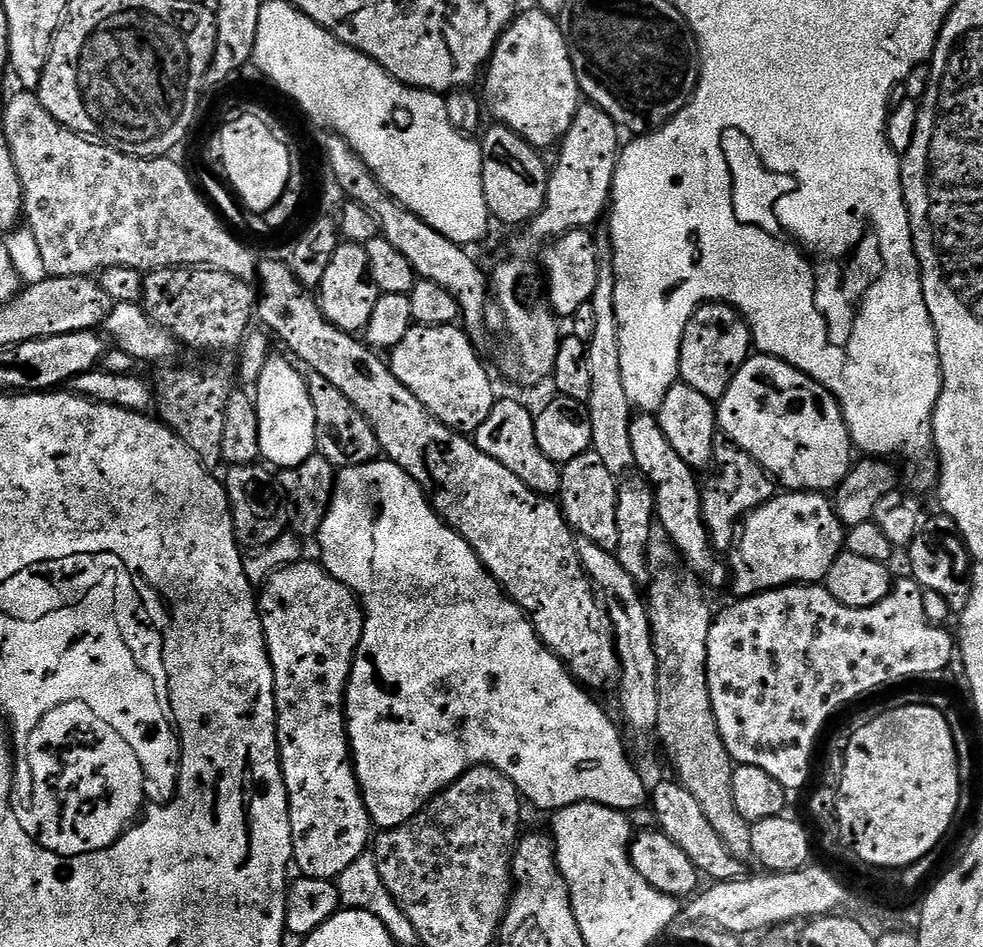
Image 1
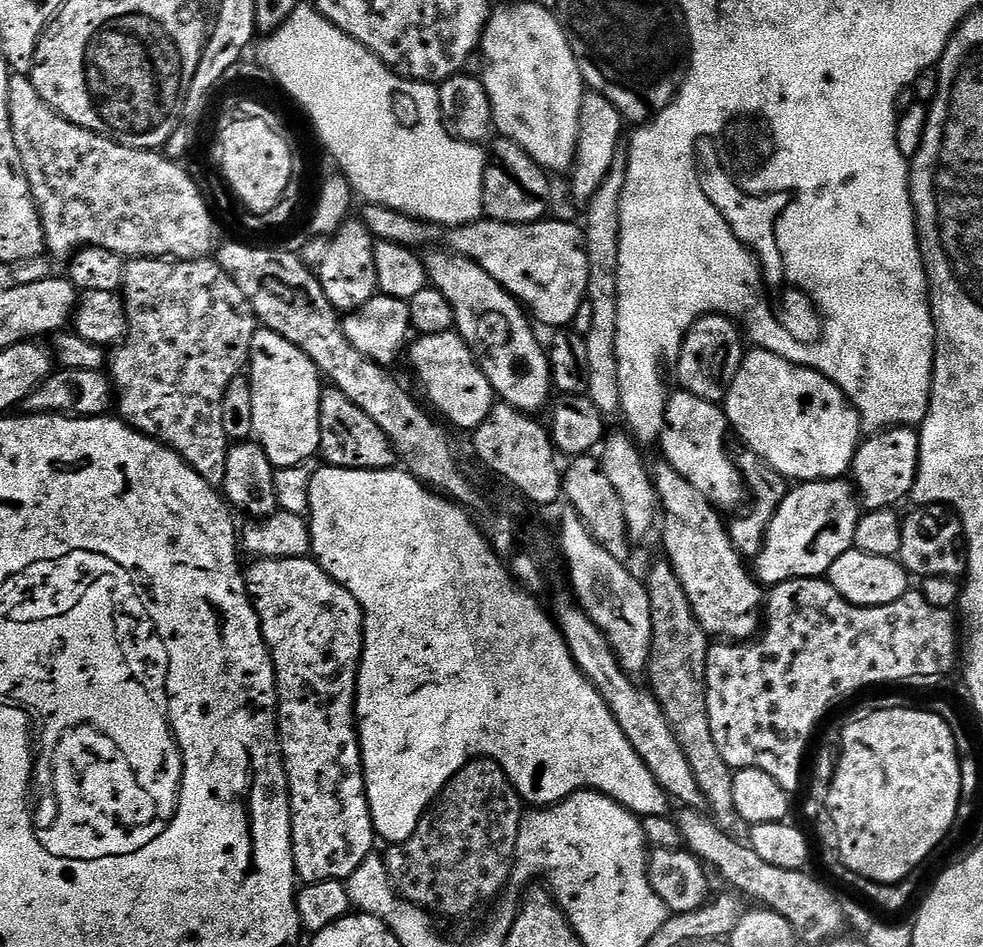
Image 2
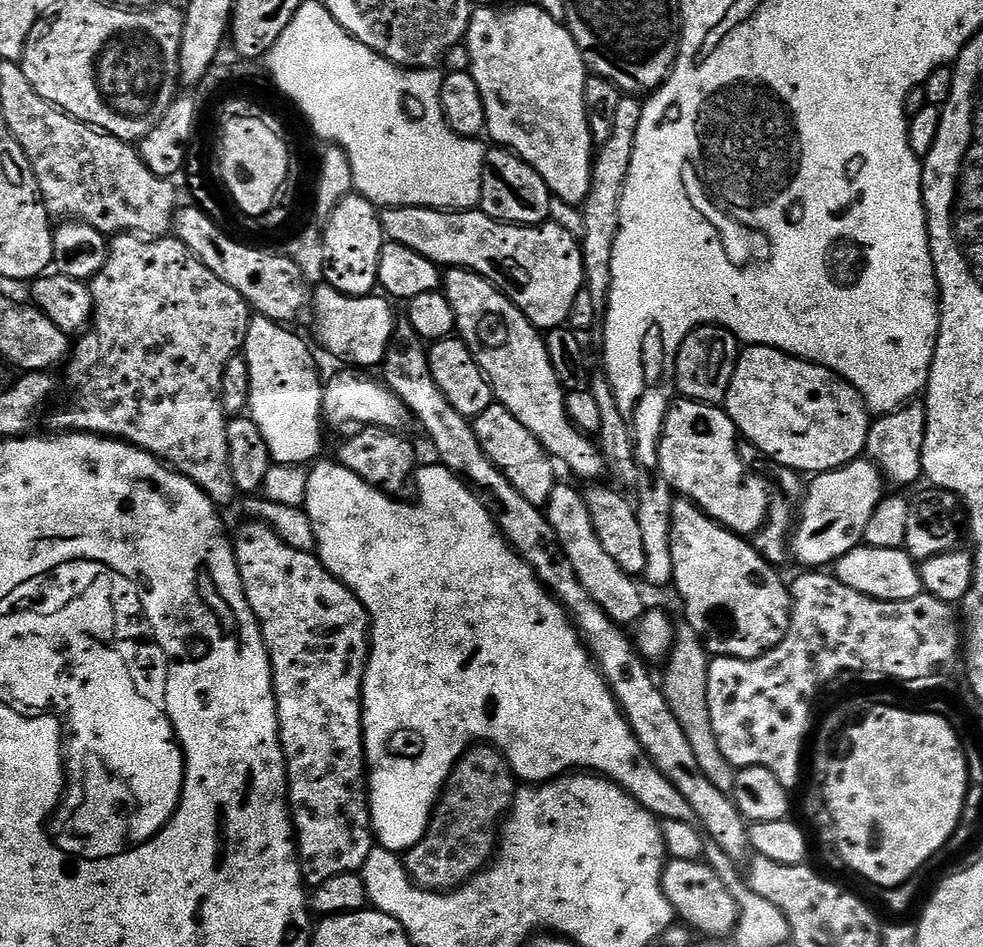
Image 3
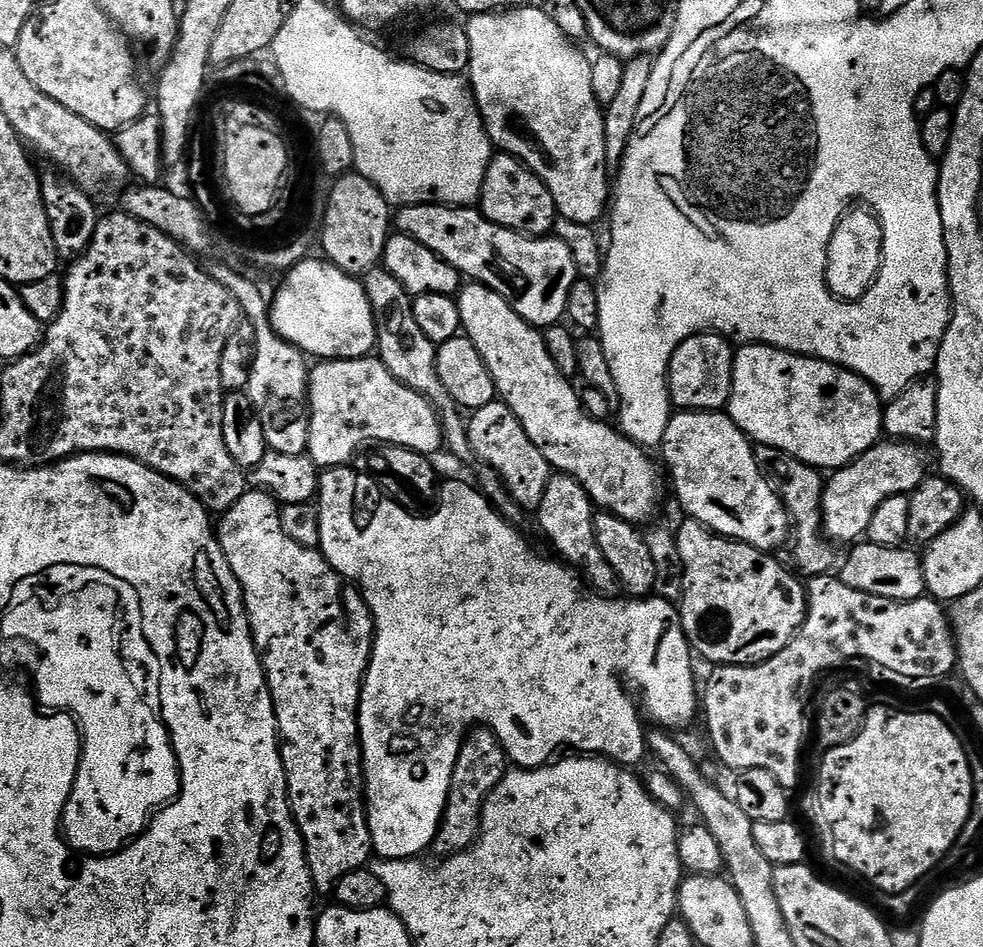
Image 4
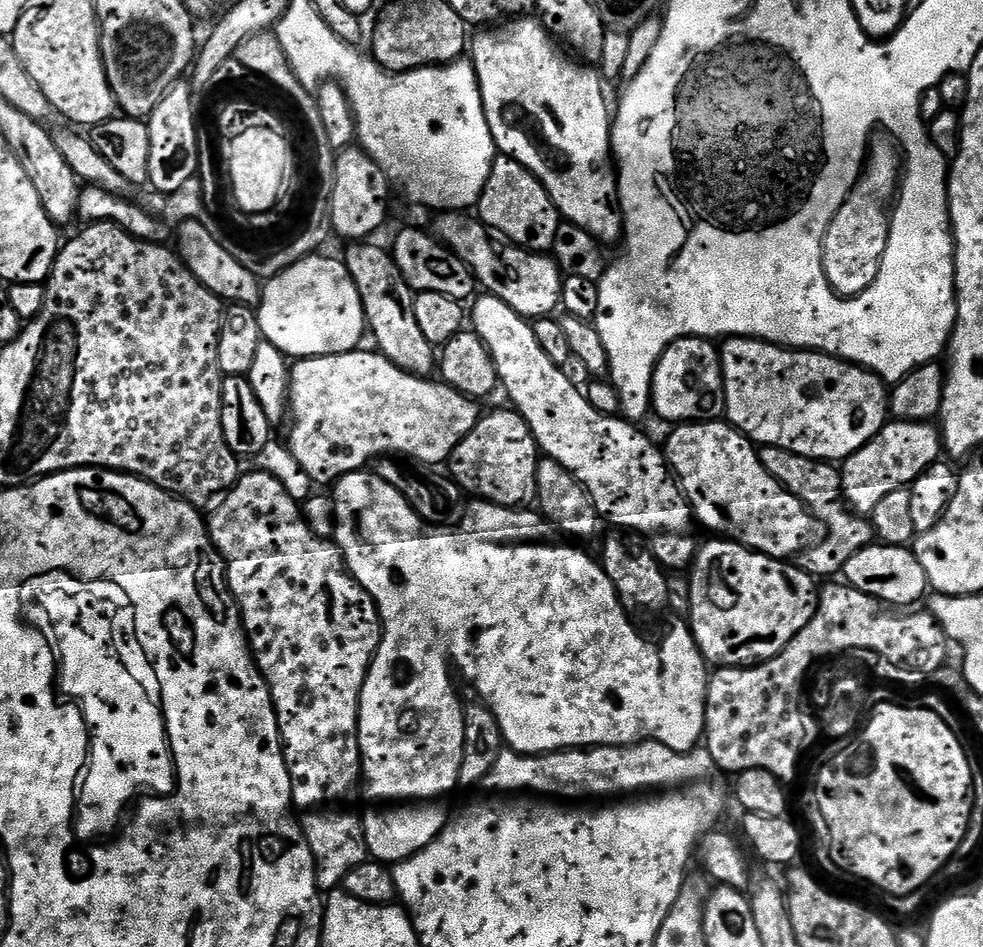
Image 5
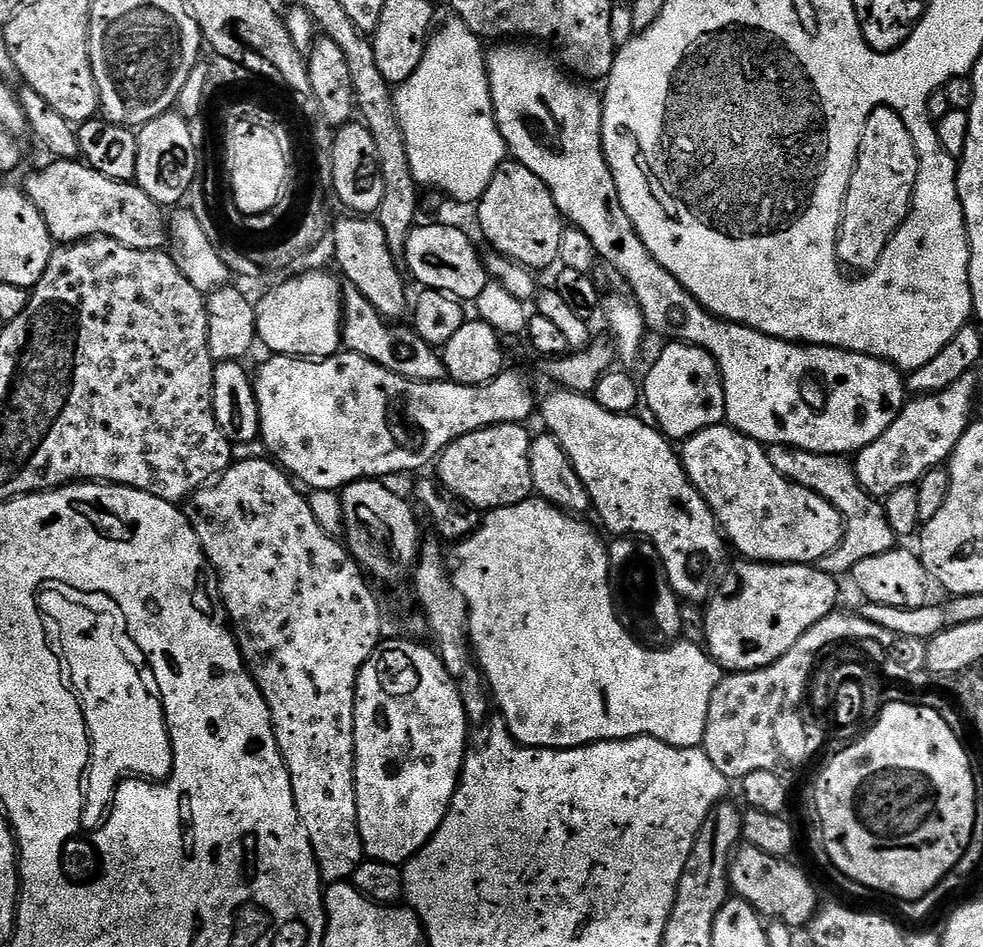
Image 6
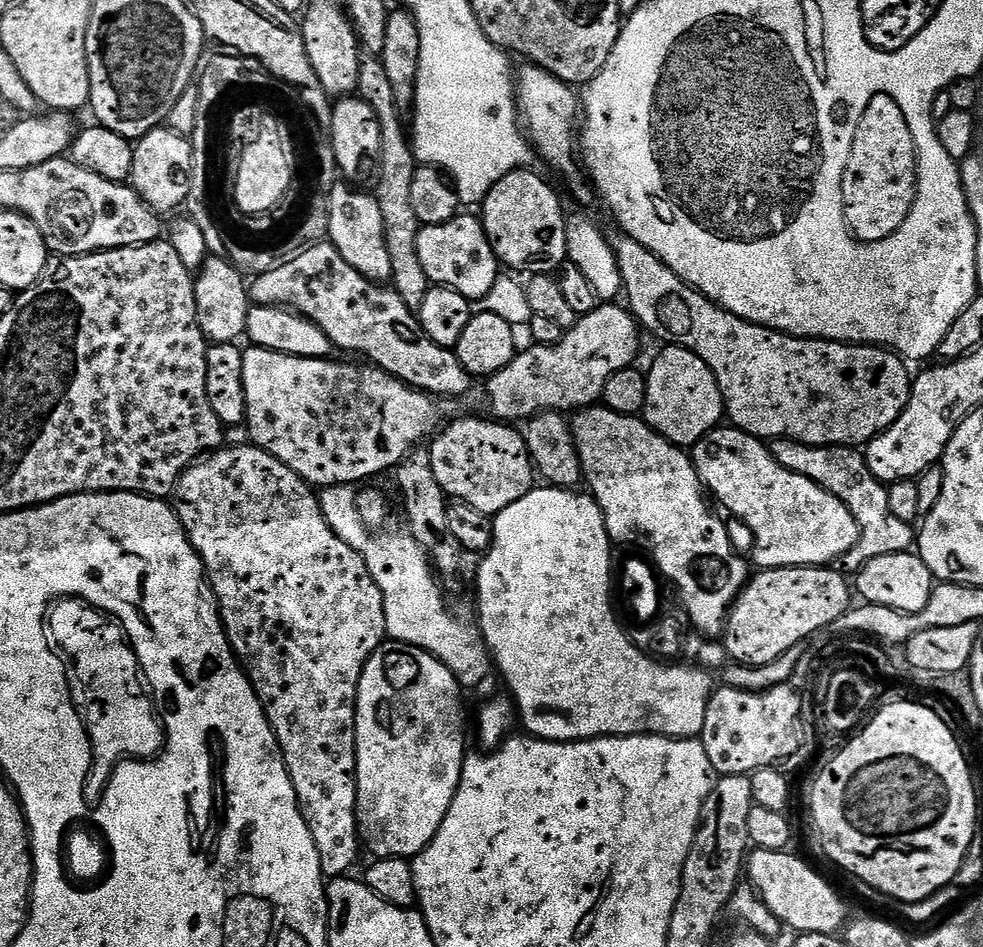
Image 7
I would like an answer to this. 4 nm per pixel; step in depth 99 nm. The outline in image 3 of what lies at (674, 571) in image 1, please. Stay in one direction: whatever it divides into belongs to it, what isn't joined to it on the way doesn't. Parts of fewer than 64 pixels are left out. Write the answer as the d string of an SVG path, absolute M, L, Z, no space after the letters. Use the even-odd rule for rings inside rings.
M680 622L676 628L676 637L672 640L672 649L666 652L664 668L664 680L662 676L662 691L668 708L678 718L678 726L682 726L682 734L690 742L694 749L694 759L698 766L702 766L702 774L718 786L718 790L731 793L734 790L734 778L737 769L722 754L718 746L718 738L714 738L714 726L710 722L710 698L708 697L708 662L710 654L704 648L704 643L694 634L694 630L688 623Z

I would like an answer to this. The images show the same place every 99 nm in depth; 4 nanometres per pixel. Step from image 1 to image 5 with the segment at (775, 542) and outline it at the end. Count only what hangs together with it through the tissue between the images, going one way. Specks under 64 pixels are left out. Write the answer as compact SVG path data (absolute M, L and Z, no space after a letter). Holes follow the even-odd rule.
M892 420L862 450L843 461L840 477L844 499L853 512L870 514L886 494L911 486L931 464L937 463L940 452L942 456L942 433L935 423Z

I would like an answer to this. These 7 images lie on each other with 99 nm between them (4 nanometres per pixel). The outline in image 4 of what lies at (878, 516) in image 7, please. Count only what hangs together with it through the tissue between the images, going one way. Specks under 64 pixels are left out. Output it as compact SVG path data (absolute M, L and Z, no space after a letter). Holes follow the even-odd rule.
M756 444L753 447L754 462L758 462L758 470L767 480L772 481L772 486L780 495L784 509L790 517L790 549L795 571L801 577L829 575L837 567L838 556L824 533L824 486L825 477L821 469L810 466L801 460L787 456L782 450L774 446Z

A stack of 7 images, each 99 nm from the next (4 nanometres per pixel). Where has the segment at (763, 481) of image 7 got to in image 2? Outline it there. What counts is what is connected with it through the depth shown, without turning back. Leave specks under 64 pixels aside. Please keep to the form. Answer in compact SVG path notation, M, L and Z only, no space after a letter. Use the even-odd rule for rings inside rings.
M683 390L673 391L669 395L658 448L664 451L663 459L667 464L678 470L678 474L682 474L690 486L695 486L717 510L739 509L746 500L744 477L736 469L736 461L730 452L728 456L724 449L727 436L730 436L730 425L720 404L711 404L709 400Z

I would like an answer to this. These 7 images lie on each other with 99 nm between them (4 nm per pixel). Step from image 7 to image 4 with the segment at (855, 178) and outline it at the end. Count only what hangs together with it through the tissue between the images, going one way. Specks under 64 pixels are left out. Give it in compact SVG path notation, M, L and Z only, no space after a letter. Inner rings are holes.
M849 210L836 224L834 234L828 243L828 261L824 271L824 280L832 295L839 300L860 300L872 288L876 275L880 272L884 239L880 222L871 211L856 212Z

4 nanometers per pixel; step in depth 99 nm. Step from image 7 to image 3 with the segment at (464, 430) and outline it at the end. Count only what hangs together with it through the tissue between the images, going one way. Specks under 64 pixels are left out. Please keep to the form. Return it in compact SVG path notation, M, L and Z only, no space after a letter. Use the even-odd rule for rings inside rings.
M493 402L481 416L475 417L474 427L482 450L486 450L490 462L498 466L510 486L514 486L514 490L518 490L518 494L522 494L526 502L534 502L534 506L544 508L558 483L558 476L552 469L552 457L540 445L538 438L534 438L534 434L530 434L530 430L526 430L526 426L522 426L522 422L518 422L518 418L514 418L514 414L510 414L510 410L506 410L498 402Z

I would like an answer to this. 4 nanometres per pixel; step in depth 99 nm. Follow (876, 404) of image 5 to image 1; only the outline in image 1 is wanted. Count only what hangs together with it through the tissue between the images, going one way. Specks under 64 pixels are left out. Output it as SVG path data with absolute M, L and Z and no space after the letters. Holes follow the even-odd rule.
M749 355L734 382L730 382L730 390L726 390L718 402L718 428L727 439L733 440L742 450L746 450L746 454L753 456L777 485L788 490L831 493L840 487L854 463L854 445L840 401L805 372L799 372L786 361L773 356Z

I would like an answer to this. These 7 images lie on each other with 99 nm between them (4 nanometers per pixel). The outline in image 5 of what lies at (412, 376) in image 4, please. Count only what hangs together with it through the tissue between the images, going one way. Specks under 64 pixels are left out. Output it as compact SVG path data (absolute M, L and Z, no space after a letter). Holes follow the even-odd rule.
M356 242L346 255L346 263L358 286L362 298L367 331L376 339L375 347L394 366L398 366L411 376L427 377L438 368L437 349L422 334L418 318L414 318L414 289L408 285L402 270L398 270L396 257L387 247L379 248L376 242Z

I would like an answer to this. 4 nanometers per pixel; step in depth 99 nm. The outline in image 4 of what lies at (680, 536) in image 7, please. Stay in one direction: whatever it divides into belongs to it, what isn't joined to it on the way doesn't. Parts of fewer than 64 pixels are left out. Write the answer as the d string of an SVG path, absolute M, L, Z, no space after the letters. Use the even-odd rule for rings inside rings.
M468 282L461 287L455 297L456 305L460 311L460 327L463 335L482 354L486 366L496 383L499 399L522 422L522 430L530 434L530 442L542 450L546 462L557 473L573 476L574 479L590 494L593 505L597 509L612 512L624 520L641 522L648 520L660 508L660 476L652 465L647 451L639 444L628 439L619 427L611 423L596 420L584 409L580 401L580 392L572 389L573 381L564 376L554 366L554 358L544 345L544 337L537 329L523 320L521 316L494 290L485 284Z

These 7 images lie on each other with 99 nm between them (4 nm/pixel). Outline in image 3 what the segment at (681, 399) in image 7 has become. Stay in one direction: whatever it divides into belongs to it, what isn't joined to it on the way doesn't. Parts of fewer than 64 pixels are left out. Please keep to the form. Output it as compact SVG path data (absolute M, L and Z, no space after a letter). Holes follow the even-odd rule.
M714 324L696 328L682 342L676 355L676 392L683 399L697 400L699 404L723 405L728 399L730 382L734 378L741 351L733 332L717 328Z

